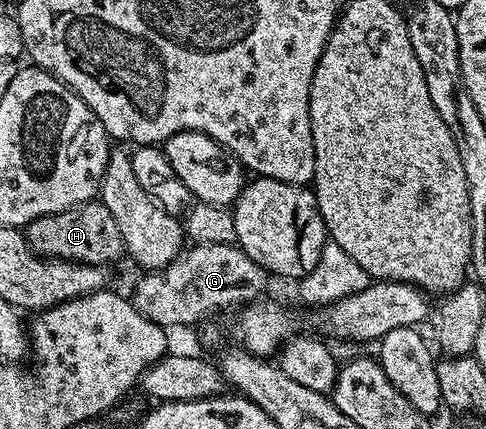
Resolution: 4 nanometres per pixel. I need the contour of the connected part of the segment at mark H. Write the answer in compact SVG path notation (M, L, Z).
M94 199L72 209L43 215L24 226L23 232L25 241L38 257L58 257L61 261L109 267L125 253L125 244L109 233L109 225L111 223L101 223L101 202Z

